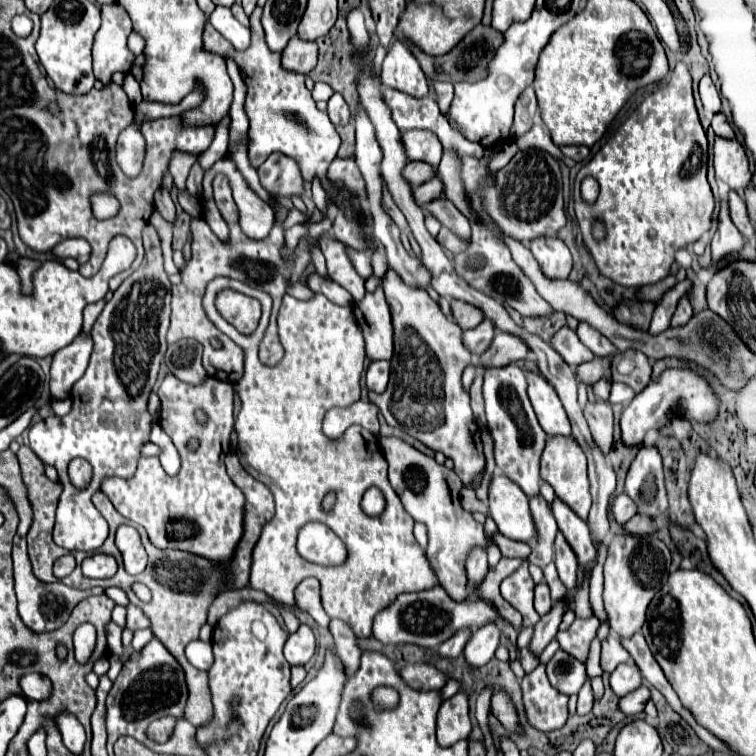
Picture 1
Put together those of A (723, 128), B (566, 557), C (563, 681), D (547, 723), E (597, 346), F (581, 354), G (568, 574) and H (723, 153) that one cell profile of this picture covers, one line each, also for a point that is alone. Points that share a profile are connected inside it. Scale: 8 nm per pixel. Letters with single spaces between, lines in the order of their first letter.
A
B G
C
D
E
F
H

